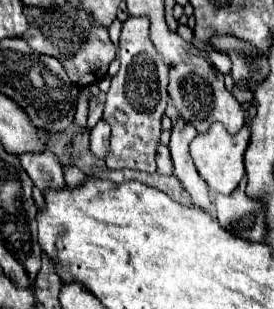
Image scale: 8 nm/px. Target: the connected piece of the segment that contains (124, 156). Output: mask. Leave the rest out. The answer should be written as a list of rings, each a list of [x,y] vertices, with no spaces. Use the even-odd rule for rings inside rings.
[[[129,16],[119,38],[121,68],[111,80],[103,120],[111,124],[111,146],[105,158],[107,168],[131,168],[153,174],[157,170],[155,150],[161,134],[161,118],[167,108],[167,64],[159,58],[149,38],[149,18]]]

